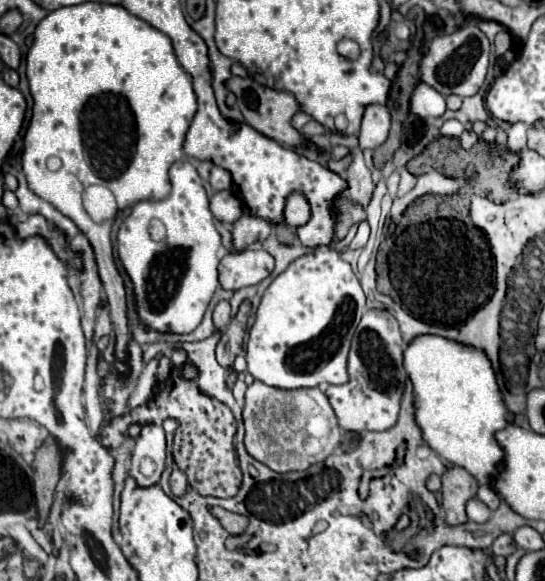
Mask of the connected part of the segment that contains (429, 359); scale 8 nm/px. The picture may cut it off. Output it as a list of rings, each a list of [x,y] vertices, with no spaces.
[[[418,336],[404,350],[404,368],[414,384],[416,422],[428,446],[466,468],[480,484],[488,484],[504,458],[494,432],[506,426],[506,406],[486,354],[454,340]]]

